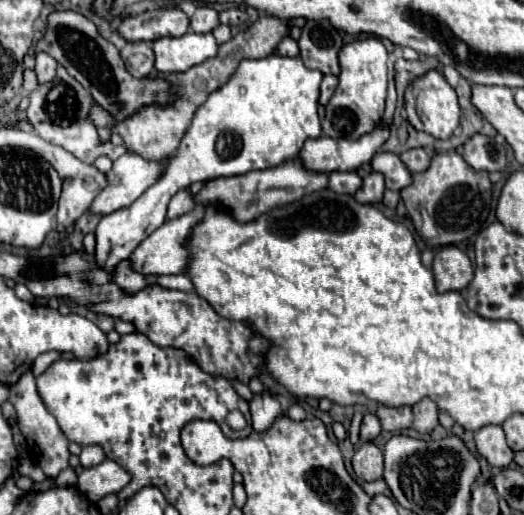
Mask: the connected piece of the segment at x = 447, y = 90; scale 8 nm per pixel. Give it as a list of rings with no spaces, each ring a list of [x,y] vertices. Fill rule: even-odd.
[[[439,70],[425,72],[423,76],[419,76],[419,80],[413,80],[407,86],[405,110],[409,114],[409,122],[413,124],[415,130],[427,132],[427,134],[431,134],[435,138],[443,138],[443,140],[453,134],[453,130],[459,126],[459,118],[461,118],[457,94]]]

